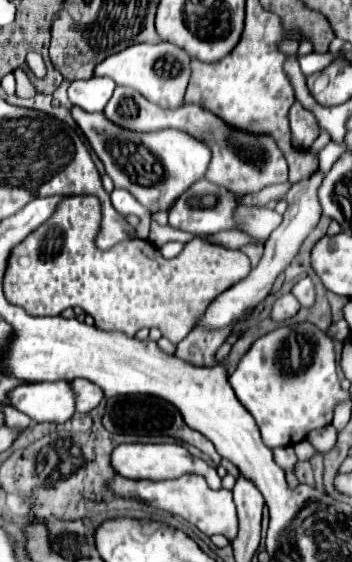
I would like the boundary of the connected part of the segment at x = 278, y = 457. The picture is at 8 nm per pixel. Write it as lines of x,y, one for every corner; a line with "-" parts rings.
286,446
286,448
274,448
272,452
274,452
276,464
286,472
288,484
290,484
290,486
296,486
296,484
298,484
298,478
296,478
294,468
296,468
298,458
296,458
296,454
294,454
294,448
292,448
292,446

